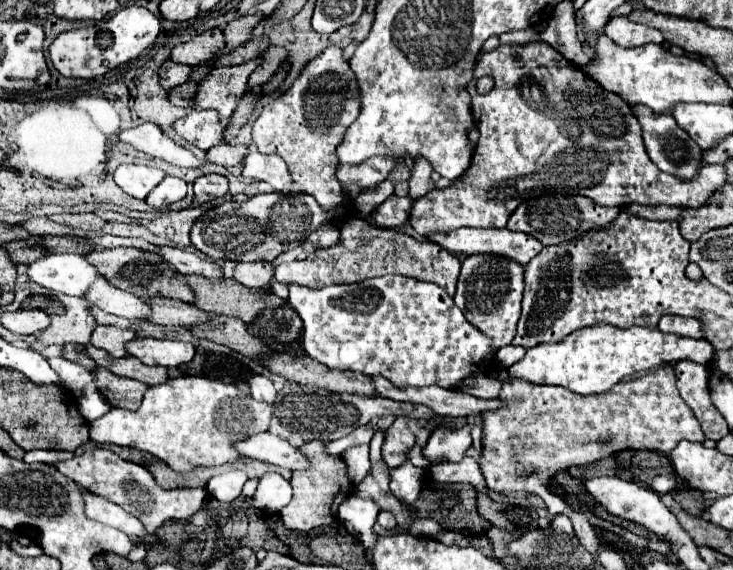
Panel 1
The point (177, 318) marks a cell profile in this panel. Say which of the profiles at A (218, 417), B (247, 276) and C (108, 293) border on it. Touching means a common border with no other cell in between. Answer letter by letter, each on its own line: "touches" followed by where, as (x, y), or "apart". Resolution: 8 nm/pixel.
A: apart
B: apart
C: touches (149, 308)

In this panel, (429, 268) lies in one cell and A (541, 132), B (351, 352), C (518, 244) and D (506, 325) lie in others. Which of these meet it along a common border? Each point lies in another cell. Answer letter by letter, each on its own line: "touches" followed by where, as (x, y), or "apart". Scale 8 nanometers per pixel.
A: touches (382, 227)
B: touches (373, 277)
C: touches (441, 246)
D: touches (457, 279)

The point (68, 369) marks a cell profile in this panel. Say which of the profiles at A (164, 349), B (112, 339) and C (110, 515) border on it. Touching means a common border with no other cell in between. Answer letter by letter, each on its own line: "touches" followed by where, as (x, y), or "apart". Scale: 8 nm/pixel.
A: apart
B: apart
C: apart

